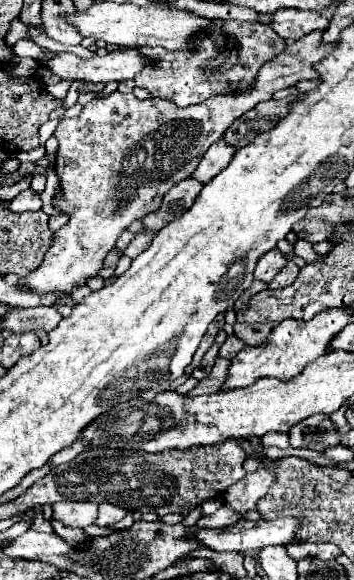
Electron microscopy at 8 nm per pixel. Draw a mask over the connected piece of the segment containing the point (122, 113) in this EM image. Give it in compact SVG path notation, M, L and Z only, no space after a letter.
M315 30L295 44L287 46L283 56L279 60L271 60L265 64L263 70L259 70L259 76L255 80L255 88L243 90L239 96L233 94L221 94L215 96L203 104L193 104L193 106L177 106L171 104L171 100L159 100L159 98L149 98L149 100L139 100L131 92L121 94L113 92L107 98L97 98L83 106L81 114L75 118L65 118L59 122L57 130L53 132L55 138L59 140L59 150L55 158L55 172L61 180L61 198L53 202L55 208L63 210L69 214L69 222L57 230L55 244L47 250L47 256L39 268L29 272L23 278L21 288L37 294L37 296L49 296L49 294L61 294L69 296L73 290L81 288L87 284L89 278L97 276L97 272L103 268L103 260L107 252L115 246L119 234L139 218L145 218L147 214L155 212L163 200L163 196L175 186L177 182L189 178L195 168L199 166L205 150L221 138L221 134L233 124L235 118L243 116L243 112L251 110L259 102L271 100L273 92L295 86L301 80L313 80L317 78L317 70L313 64L323 60L327 54L333 52L335 44L323 44L323 30Z

